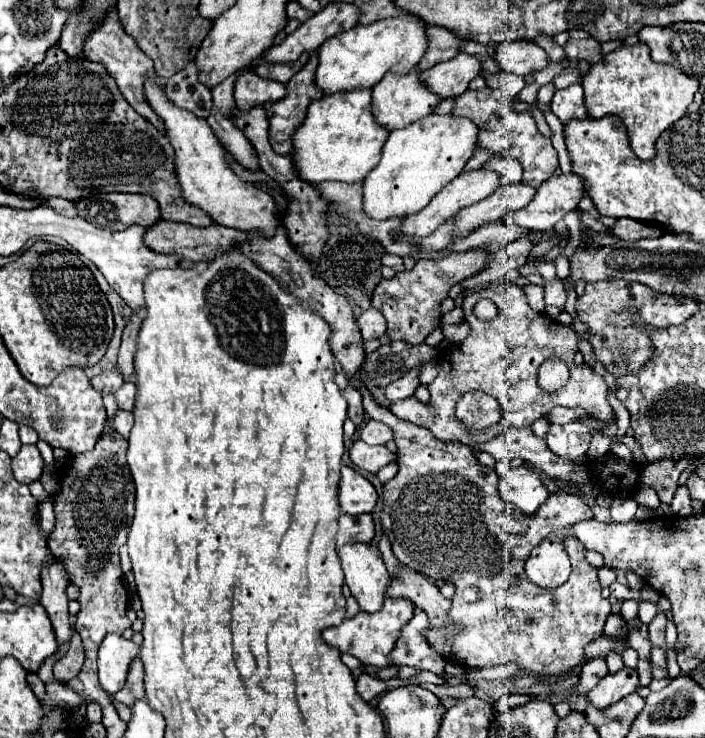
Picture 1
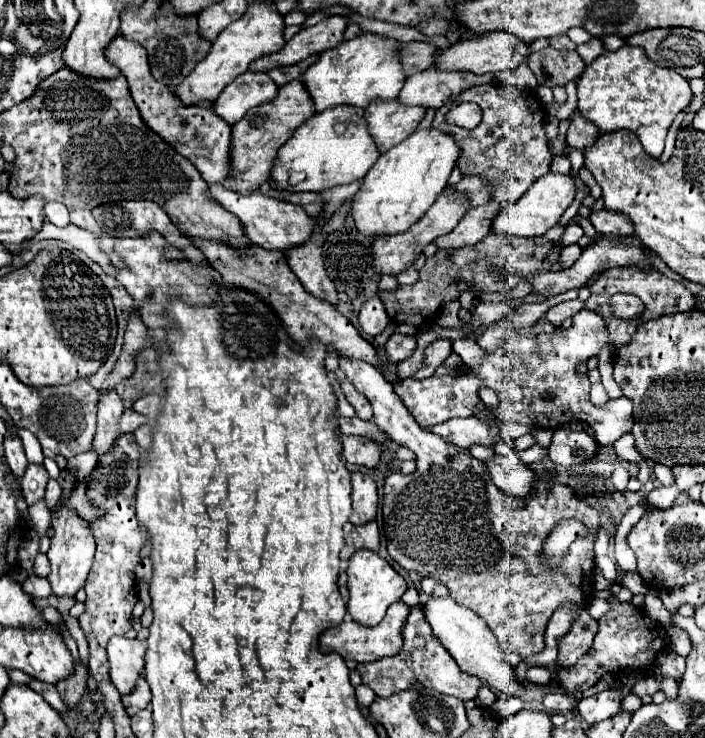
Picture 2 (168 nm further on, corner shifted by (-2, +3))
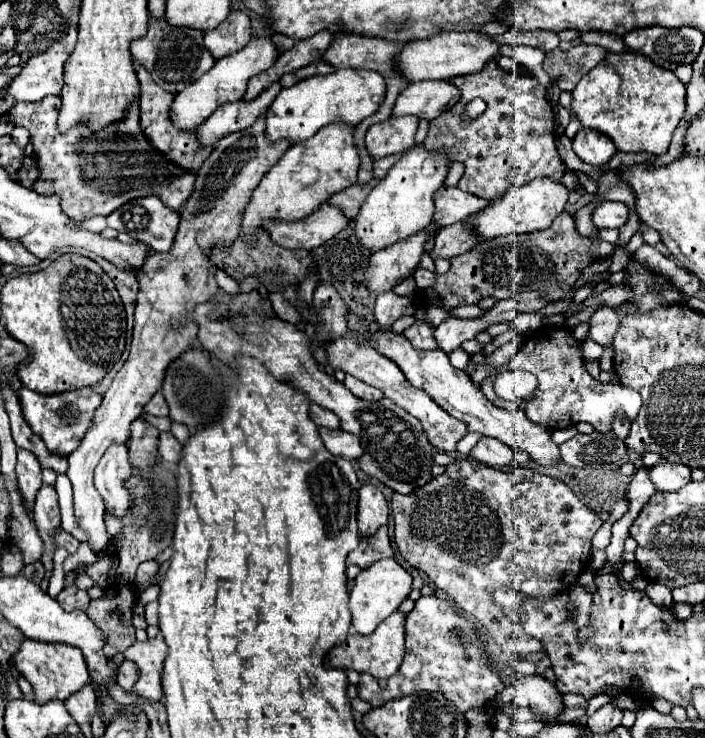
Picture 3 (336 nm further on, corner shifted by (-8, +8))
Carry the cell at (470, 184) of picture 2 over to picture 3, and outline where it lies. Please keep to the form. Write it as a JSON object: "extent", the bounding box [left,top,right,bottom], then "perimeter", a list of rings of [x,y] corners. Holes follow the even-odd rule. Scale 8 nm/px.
{"extent":[434,185,488,227],"perimeter":[[[448,185],[438,189],[438,193],[434,195],[434,203],[436,203],[434,219],[442,227],[458,223],[458,221],[466,219],[468,215],[482,211],[488,205],[486,199],[476,197],[472,193],[466,193],[458,187],[448,187]]]}

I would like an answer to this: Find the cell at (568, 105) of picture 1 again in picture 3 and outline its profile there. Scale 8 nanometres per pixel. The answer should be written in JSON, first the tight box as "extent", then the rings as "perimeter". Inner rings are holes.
{"extent":[572,129,616,165],"perimeter":[[[580,129],[572,139],[572,149],[584,163],[590,163],[590,165],[604,165],[616,153],[612,139],[592,129]]]}

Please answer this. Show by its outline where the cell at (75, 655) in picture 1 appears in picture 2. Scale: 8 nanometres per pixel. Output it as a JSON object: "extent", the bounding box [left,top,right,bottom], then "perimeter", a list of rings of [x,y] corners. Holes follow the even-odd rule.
{"extent":[56,660,88,710],"perimeter":[[[78,660],[76,668],[74,668],[74,676],[70,676],[68,680],[60,680],[56,684],[56,690],[68,710],[76,710],[82,696],[86,694],[86,678],[88,678],[88,672],[86,672],[84,664]]]}

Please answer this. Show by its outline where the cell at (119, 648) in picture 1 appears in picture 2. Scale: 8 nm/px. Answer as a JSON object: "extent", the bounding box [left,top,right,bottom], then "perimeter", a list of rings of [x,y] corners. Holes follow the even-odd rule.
{"extent":[108,636,148,694],"perimeter":[[[114,636],[108,644],[110,680],[120,694],[130,694],[136,688],[138,678],[144,674],[144,654],[148,644],[140,640],[128,640]]]}

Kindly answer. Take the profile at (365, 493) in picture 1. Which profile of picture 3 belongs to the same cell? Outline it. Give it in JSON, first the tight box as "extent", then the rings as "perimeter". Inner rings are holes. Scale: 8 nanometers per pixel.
{"extent":[358,483,388,535],"perimeter":[[[366,483],[360,487],[358,501],[358,531],[360,535],[374,535],[380,525],[388,521],[388,505],[380,487]]]}

